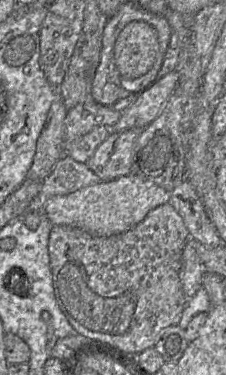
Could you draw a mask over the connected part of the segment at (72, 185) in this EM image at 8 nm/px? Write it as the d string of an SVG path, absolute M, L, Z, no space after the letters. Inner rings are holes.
M64 154L43 180L42 189L31 209L41 212L41 207L51 197L67 195L101 181L86 163L78 162Z

